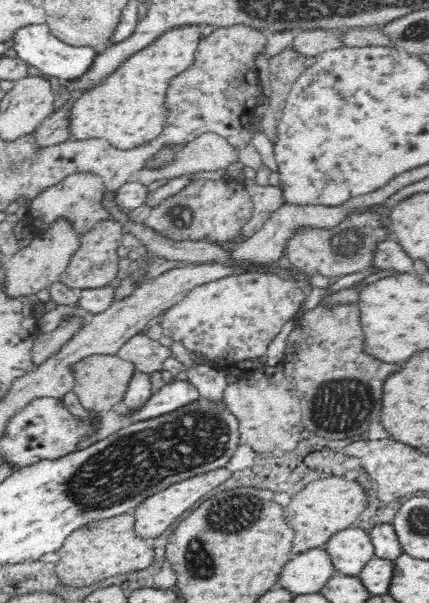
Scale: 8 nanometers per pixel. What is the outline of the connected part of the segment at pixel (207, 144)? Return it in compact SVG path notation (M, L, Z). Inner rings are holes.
M204 133L177 149L168 164L156 168L142 167L135 179L148 186L157 180L170 180L178 176L225 169L238 159L238 148L222 136Z

